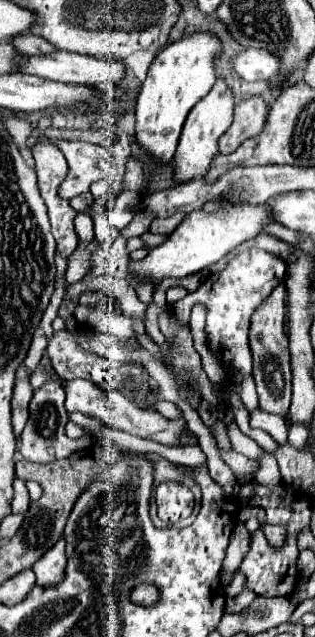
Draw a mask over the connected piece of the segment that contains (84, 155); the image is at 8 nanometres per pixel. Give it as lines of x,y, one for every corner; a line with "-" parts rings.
39,135
39,139
57,145
69,163
69,175
59,187
59,195
63,199
73,199
75,195
87,193
91,183
99,179
109,179
111,153
107,149
85,141
49,139
45,135

